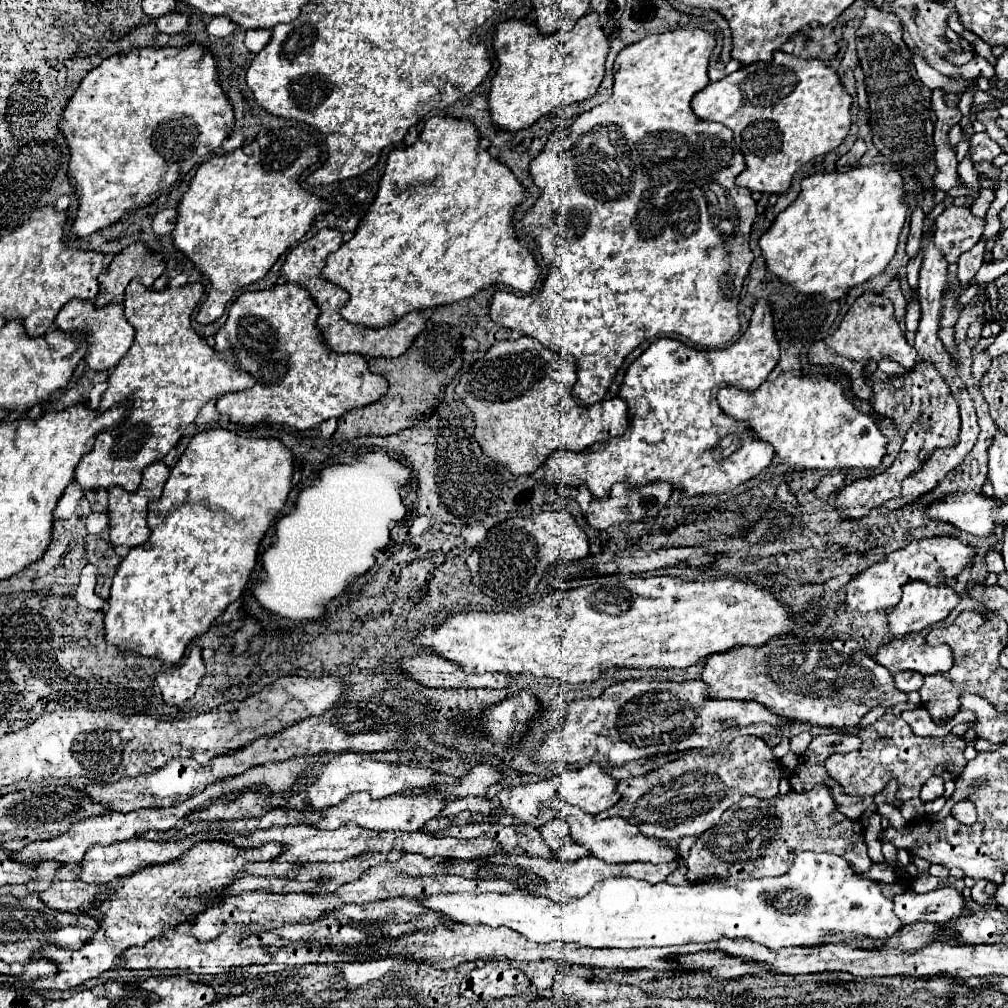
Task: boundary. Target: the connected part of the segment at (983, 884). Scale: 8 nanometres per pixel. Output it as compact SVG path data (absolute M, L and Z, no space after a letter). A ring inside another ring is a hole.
M977 879L973 889L971 889L971 897L979 903L979 905L989 905L989 897L993 897L995 893L995 883L987 881L987 879Z

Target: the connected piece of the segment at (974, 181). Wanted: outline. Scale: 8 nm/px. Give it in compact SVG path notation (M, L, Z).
M965 157L958 165L958 173L963 180L963 183L969 190L967 196L972 196L975 192L979 190L978 185L978 173L974 170L973 162L970 157Z

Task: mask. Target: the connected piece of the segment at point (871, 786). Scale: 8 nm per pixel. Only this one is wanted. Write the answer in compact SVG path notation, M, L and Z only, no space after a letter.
M887 711L883 719L861 729L859 737L863 745L857 751L831 755L825 761L827 773L843 785L847 795L877 795L889 783L889 779L895 777L899 781L899 801L909 801L913 797L919 797L919 791L929 777L939 775L945 781L955 781L967 763L963 757L963 749L967 747L967 743L961 737L917 737L911 727L891 711Z

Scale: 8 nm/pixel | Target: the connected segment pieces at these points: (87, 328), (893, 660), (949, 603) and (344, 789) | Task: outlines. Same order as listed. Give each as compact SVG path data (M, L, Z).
M69 301L63 305L59 315L55 317L55 327L63 329L67 333L73 333L77 329L83 329L85 341L87 341L87 353L85 353L85 363L91 371L109 371L113 369L129 351L133 343L133 327L127 323L123 315L123 305L121 303L111 303L105 305L103 309L95 309L91 301Z
M893 639L879 651L879 665L887 667L891 673L897 671L917 671L921 675L949 671L953 667L953 651L949 645L927 645L915 639Z
M913 581L903 585L903 597L901 601L893 607L891 613L887 613L887 623L889 623L889 631L891 635L905 635L905 633L917 633L941 619L945 619L949 615L949 611L959 603L959 595L945 585L939 587L931 587L925 585L923 581Z
M341 753L333 757L323 769L317 773L315 781L309 783L309 803L307 809L327 809L343 801L347 795L353 793L369 793L375 799L397 795L415 787L429 787L431 777L437 775L435 771L427 767L409 767L409 765L399 765L391 761L377 761L377 759L367 759L361 753Z

